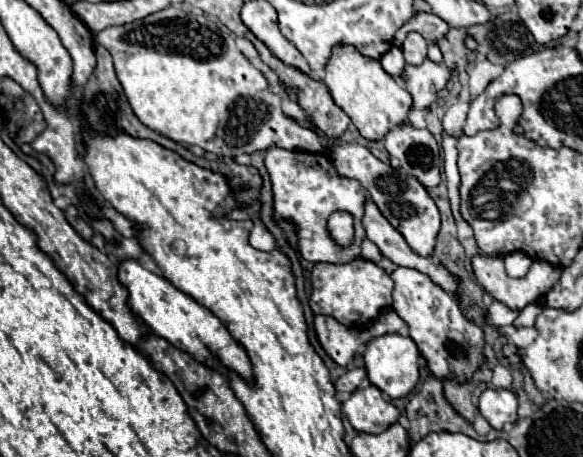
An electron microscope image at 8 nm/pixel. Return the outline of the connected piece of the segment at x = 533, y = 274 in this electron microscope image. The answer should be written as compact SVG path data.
M478 255L471 260L471 265L476 275L476 279L482 283L482 287L498 301L508 305L510 309L524 309L528 303L538 303L544 301L544 295L558 283L560 279L560 269L550 265L548 261L534 261L532 269L524 279L512 279L506 275L504 261L500 257L488 257L488 255Z

